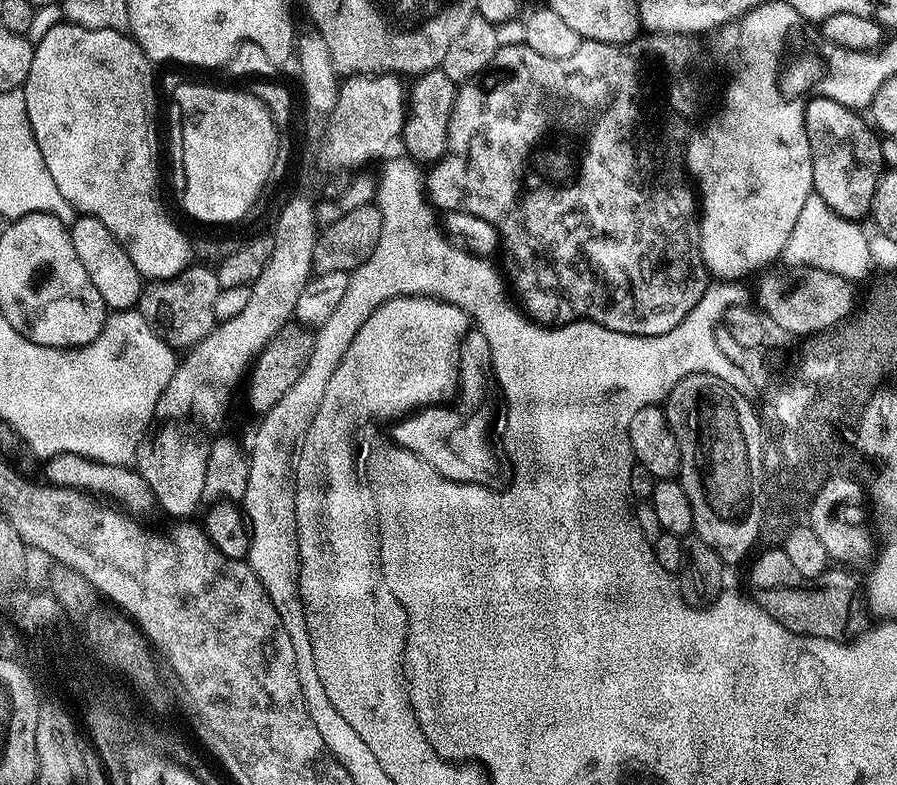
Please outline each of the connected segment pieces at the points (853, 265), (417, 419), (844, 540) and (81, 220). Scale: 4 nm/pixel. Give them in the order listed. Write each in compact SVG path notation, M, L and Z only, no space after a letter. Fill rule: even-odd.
M813 192L806 198L798 220L791 231L790 241L786 244L781 261L791 270L814 268L838 274L853 282L866 279L875 271L868 249L868 240L864 228L855 221L842 219L826 206L823 193Z
M468 404L462 405L460 409L448 407L452 406L429 406L397 419L391 425L391 428L393 427L393 436L390 436L391 443L414 453L431 468L438 470L442 478L450 478L459 484L477 484L483 488L503 489L506 484L504 468L500 465L495 450L488 445L488 432L484 429L483 414L475 412Z
M848 474L829 475L818 490L817 496L813 498L806 522L812 527L814 534L818 534L818 539L822 541L822 546L826 546L828 555L833 561L839 562L842 558L850 558L850 566L856 566L868 555L869 557L873 555L874 538L866 538L866 536L874 536L874 534L864 534L865 530L862 530L870 527L870 512L868 516L864 504L866 505L866 493L858 488ZM850 512L854 514L852 522L846 516Z
M77 215L69 227L70 242L74 242L74 254L78 254L78 262L82 262L90 282L94 282L94 290L102 294L102 302L108 310L132 310L140 303L142 277L140 271L130 262L130 254L102 226L102 222L93 216Z

